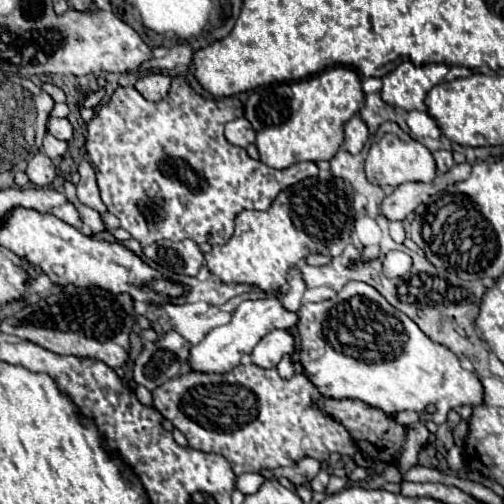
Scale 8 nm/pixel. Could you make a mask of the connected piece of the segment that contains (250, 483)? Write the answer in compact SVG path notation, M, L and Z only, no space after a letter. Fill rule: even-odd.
M242 474L242 476L238 476L236 488L244 494L256 494L266 480L270 480L270 478L264 478L262 474Z

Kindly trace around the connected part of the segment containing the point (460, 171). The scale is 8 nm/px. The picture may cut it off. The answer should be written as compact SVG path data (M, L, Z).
M456 164L450 172L436 176L434 182L422 184L422 182L410 182L398 186L390 196L386 196L380 204L380 214L386 220L404 220L408 214L412 214L420 204L426 204L430 196L434 196L438 190L446 188L450 182L458 182L462 178L470 176L470 164Z

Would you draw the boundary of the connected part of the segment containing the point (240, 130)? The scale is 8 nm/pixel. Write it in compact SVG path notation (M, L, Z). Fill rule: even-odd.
M236 118L225 124L224 135L230 144L240 146L240 148L246 148L248 144L252 144L256 140L256 132L252 130L252 126L246 118Z

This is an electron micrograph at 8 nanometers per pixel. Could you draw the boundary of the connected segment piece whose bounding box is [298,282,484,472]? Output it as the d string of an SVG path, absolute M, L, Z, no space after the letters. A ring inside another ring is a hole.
M348 282L334 298L324 302L306 302L300 308L300 338L302 352L300 362L304 374L310 382L326 396L334 400L362 400L372 408L382 410L386 416L394 416L402 410L412 410L422 416L422 428L408 428L406 440L398 458L398 470L406 472L416 466L418 452L426 444L426 422L444 424L448 412L458 406L482 406L484 404L484 386L474 372L468 372L460 366L460 360L442 344L432 342L406 314L396 310L376 288L364 282ZM428 406L434 406L434 412L428 412Z

